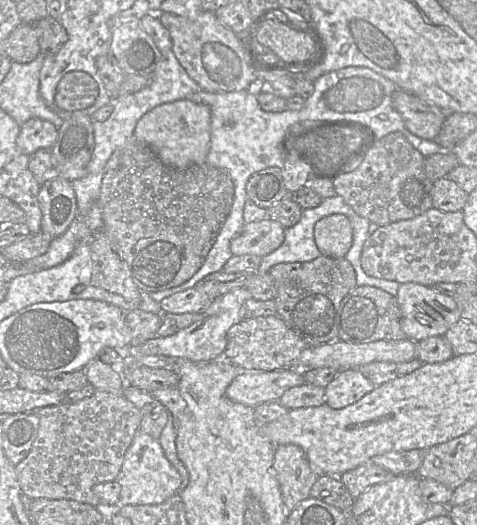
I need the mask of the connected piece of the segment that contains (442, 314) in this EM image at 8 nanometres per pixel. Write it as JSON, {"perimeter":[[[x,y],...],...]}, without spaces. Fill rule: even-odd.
{"perimeter":[[[413,282],[403,283],[396,297],[401,311],[401,328],[406,337],[415,342],[431,336],[444,336],[446,331],[461,318],[453,297],[441,294],[431,286]]]}

